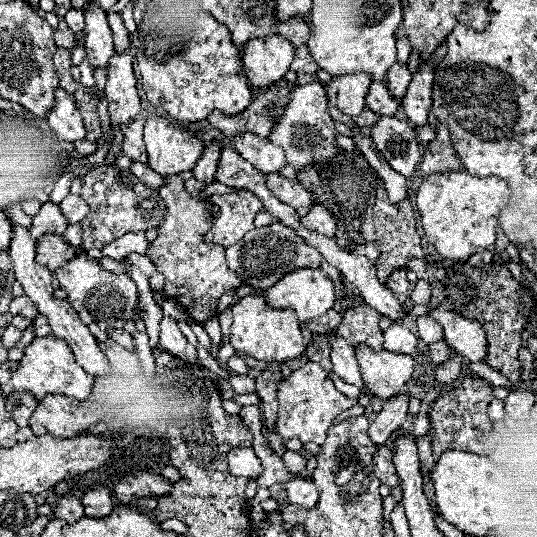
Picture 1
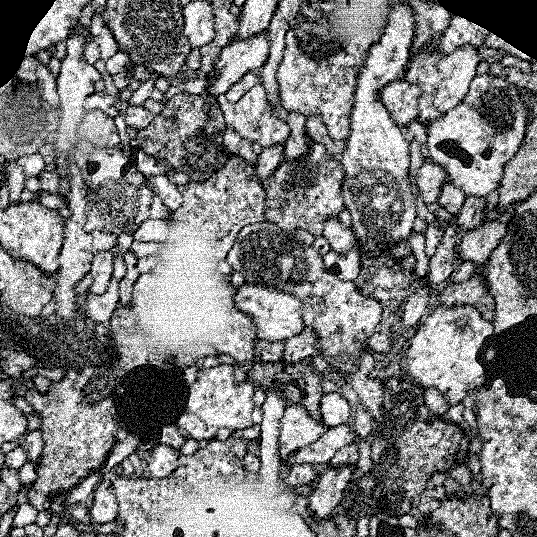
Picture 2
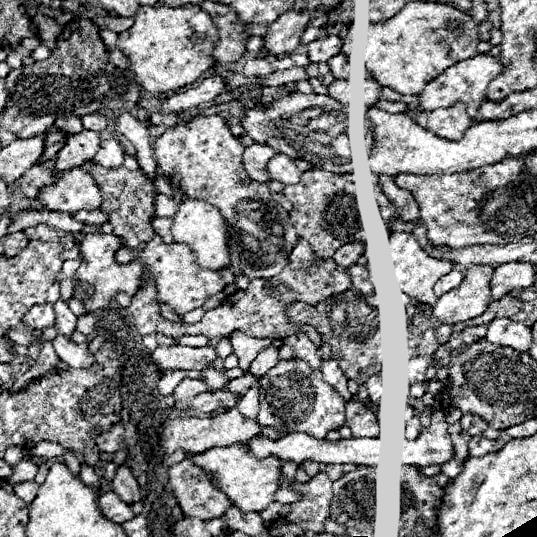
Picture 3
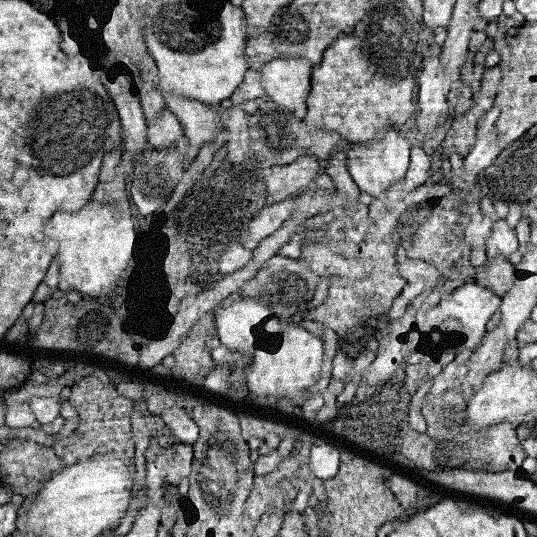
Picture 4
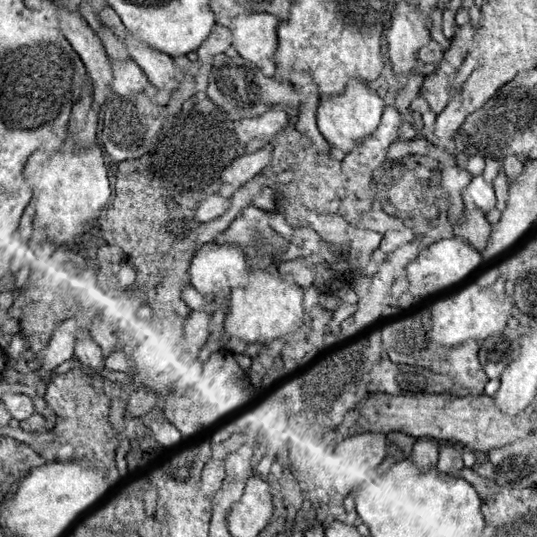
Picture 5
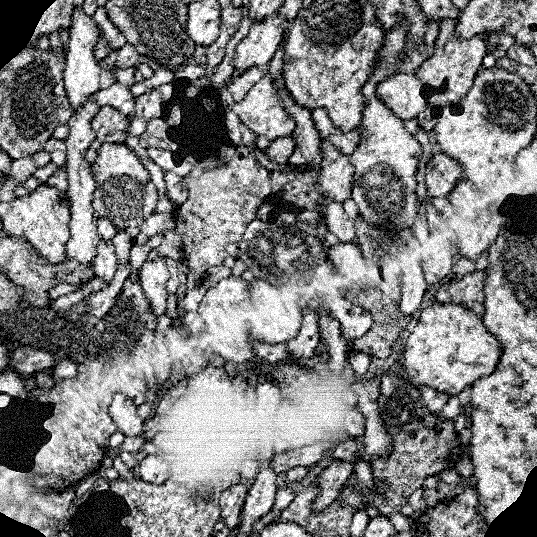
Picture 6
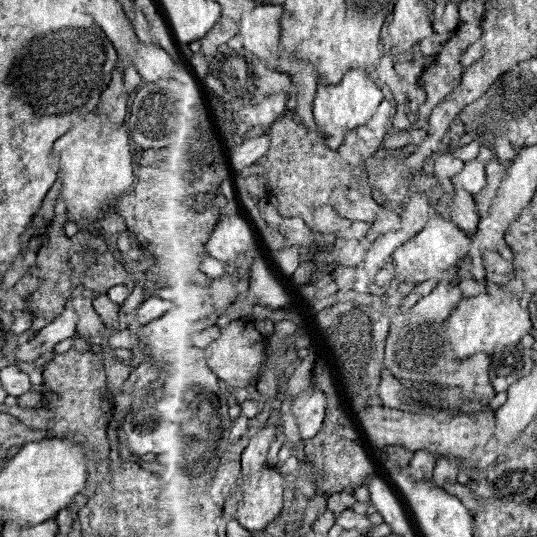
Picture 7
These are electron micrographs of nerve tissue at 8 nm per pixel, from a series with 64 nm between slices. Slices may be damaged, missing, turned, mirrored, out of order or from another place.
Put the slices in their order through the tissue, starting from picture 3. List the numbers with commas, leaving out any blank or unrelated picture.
3, 2, 6, 1, 4, 5, 7

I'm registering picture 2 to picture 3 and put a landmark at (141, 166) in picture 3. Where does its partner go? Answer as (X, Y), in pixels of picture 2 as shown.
(327, 377)

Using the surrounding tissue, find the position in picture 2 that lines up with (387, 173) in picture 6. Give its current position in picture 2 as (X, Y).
(381, 178)

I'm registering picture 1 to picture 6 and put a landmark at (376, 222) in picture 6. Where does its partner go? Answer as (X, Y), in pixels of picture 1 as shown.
(323, 173)

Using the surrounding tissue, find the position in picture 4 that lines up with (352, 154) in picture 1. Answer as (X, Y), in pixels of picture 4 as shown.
(198, 191)

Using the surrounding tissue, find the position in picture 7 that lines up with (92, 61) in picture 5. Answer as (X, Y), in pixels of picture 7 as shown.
(124, 49)

